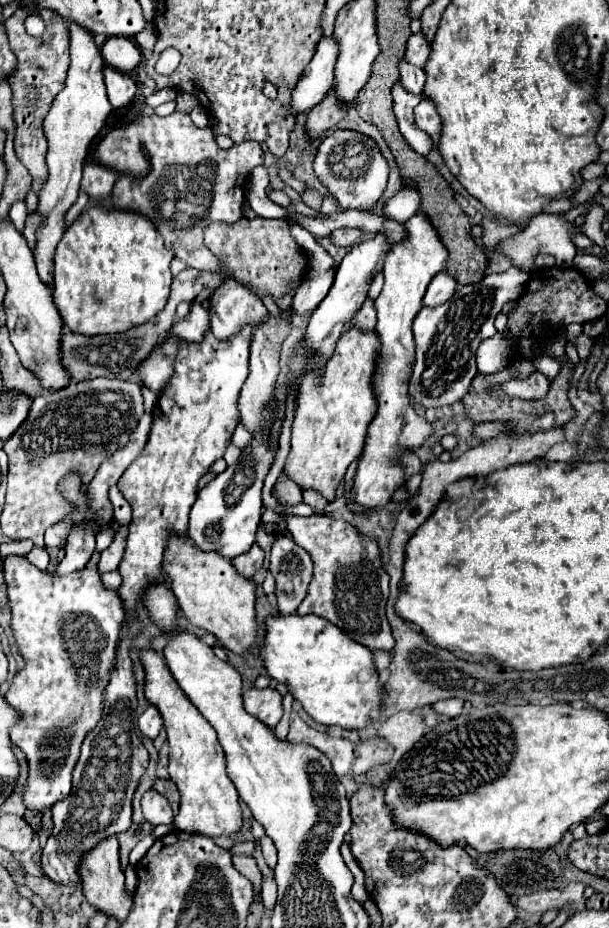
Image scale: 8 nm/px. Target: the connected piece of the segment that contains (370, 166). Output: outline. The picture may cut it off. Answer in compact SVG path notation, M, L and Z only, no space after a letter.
M349 129L329 131L317 149L313 169L345 209L371 209L379 201L389 179L389 163L381 155L377 143L371 137Z

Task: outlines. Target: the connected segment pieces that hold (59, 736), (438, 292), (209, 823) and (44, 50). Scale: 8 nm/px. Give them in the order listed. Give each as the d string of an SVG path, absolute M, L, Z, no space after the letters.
M95 551L89 565L71 575L57 575L41 571L25 557L5 559L5 579L11 601L11 629L27 665L9 685L7 701L21 711L23 719L11 729L11 741L29 759L29 781L25 787L25 807L43 815L45 807L61 801L71 791L71 771L79 757L83 737L93 729L101 717L103 687L109 681L109 669L115 661L115 647L125 619L119 595L107 591L99 579L99 553Z
M447 271L437 273L431 281L431 285L427 287L427 293L423 297L423 305L425 307L437 307L437 305L445 303L455 293L455 285L457 285L457 281Z
M143 649L141 659L147 673L145 695L151 705L159 709L167 727L167 741L171 747L169 775L177 783L181 793L181 809L179 815L175 815L173 819L173 827L213 839L235 837L243 831L245 821L237 789L233 787L225 771L225 757L215 729L211 729L209 721L199 713L199 709L195 709L195 705L191 705L189 697L179 689L179 685L175 685L175 679L171 677L171 671L167 669L159 653L155 653L153 649Z
M17 9L5 21L9 47L17 57L17 69L13 69L11 79L9 79L9 85L13 91L13 99L11 99L13 119L17 123L15 153L17 153L17 159L27 167L29 175L35 181L43 183L47 179L47 163L45 163L47 139L43 135L43 119L45 119L47 111L51 109L53 99L65 85L65 75L69 69L69 29L57 13L53 13L51 9L43 9L41 17L47 23L47 29L45 29L45 35L41 39L37 39L37 37L31 37L25 33L25 29L23 29L25 17L27 17L27 13L23 9Z

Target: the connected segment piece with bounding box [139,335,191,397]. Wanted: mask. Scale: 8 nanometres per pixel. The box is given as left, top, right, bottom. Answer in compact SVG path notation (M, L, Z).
M169 335L163 341L155 345L155 349L139 363L139 375L141 383L151 389L157 397L163 393L163 387L167 387L167 381L171 381L175 357L179 355L179 349L183 345L191 345L187 339Z

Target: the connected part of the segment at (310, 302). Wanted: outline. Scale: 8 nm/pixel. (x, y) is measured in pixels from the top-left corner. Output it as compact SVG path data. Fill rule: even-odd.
M289 221L289 229L295 241L311 255L309 273L293 297L293 311L297 315L307 315L317 309L317 305L323 301L329 287L333 285L335 263L329 253L315 241L315 237L311 237L307 229L303 229L303 225L299 225L297 221Z

